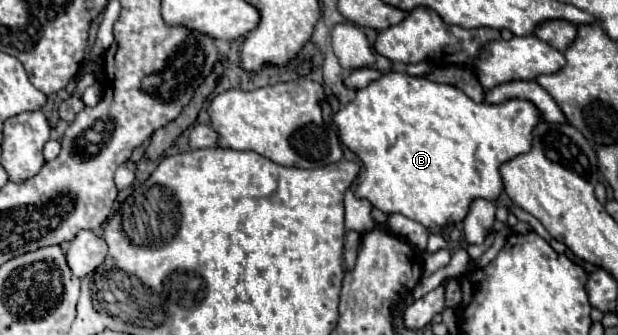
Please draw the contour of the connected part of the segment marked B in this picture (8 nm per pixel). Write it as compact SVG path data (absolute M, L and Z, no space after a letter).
M390 72L390 74L384 74L380 80L376 82L370 82L366 88L358 90L356 92L356 100L342 106L336 116L334 116L334 122L340 130L340 138L342 142L362 160L364 164L364 178L362 182L356 186L354 194L358 198L366 198L372 206L384 210L384 212L390 212L390 214L402 214L410 220L416 220L420 222L422 226L426 228L436 228L436 226L446 226L446 224L456 224L456 222L462 222L470 210L470 204L476 200L476 198L484 198L484 200L498 200L498 196L502 194L504 186L502 186L502 174L500 174L500 168L502 168L502 162L510 162L510 158L516 158L518 154L526 154L530 152L530 142L532 142L532 130L534 126L538 126L538 122L542 122L542 116L540 116L540 110L530 102L530 100L508 100L504 104L476 104L472 102L462 90L454 88L454 86L448 86L448 84L436 84L436 82L430 82L426 78L420 78L420 76L410 76L410 74L400 74L400 72Z

